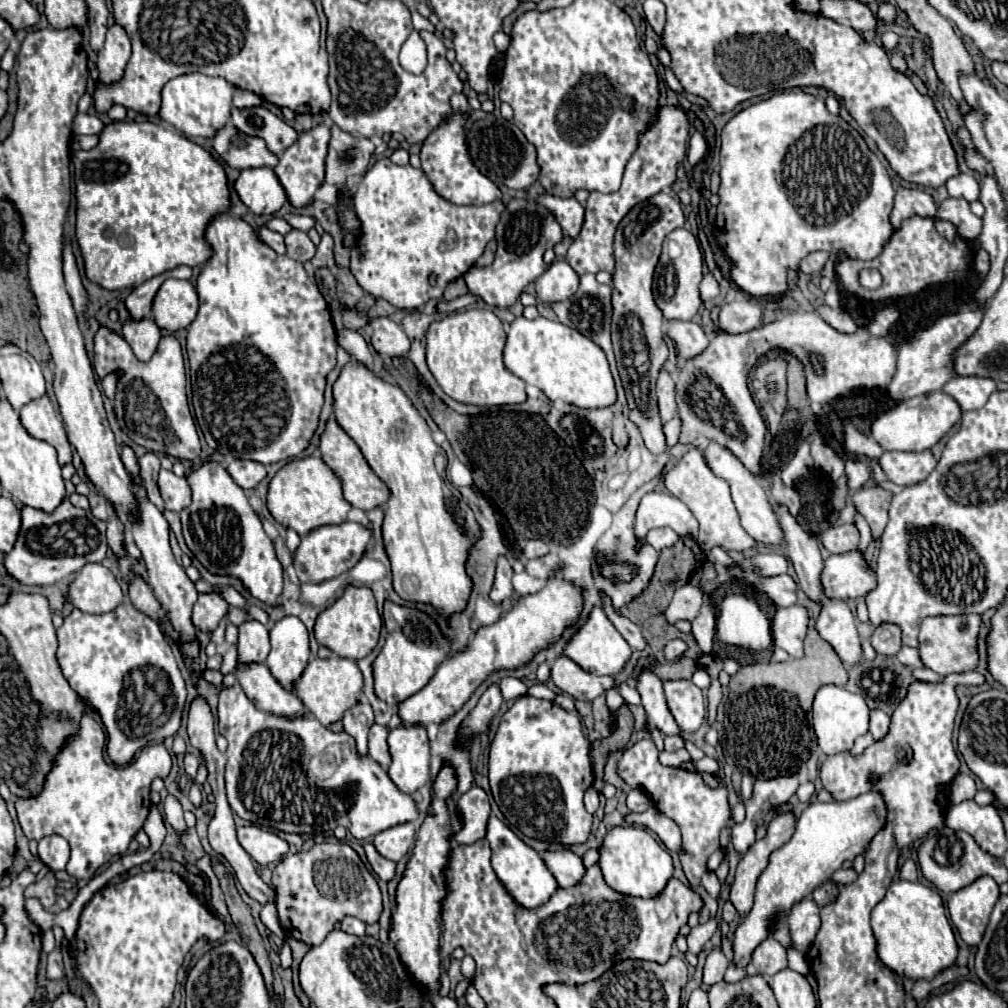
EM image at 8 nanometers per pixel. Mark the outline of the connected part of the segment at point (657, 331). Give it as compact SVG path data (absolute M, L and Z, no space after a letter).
M659 192L645 202L631 208L631 212L621 220L615 234L615 272L613 272L613 350L617 358L617 368L621 374L621 382L625 388L625 396L629 402L629 420L639 428L645 446L653 454L667 452L667 442L663 434L663 424L659 418L655 382L659 376L659 368L665 364L669 356L669 348L663 334L663 314L659 312L651 284L653 270L661 254L663 238L681 228L685 222L681 202L667 192Z

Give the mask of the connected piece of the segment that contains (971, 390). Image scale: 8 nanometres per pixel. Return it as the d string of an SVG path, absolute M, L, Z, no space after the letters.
M977 376L951 378L943 386L943 392L949 394L963 412L967 412L967 410L977 410L987 402L987 398L995 392L995 382Z

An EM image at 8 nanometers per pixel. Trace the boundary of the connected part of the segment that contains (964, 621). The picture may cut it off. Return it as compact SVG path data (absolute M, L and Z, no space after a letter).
M959 614L959 616L929 616L921 624L919 654L927 668L941 676L971 672L979 664L979 632L983 626L981 614Z

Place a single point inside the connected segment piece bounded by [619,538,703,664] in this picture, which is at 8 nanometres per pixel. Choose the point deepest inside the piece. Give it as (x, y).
(676, 563)

